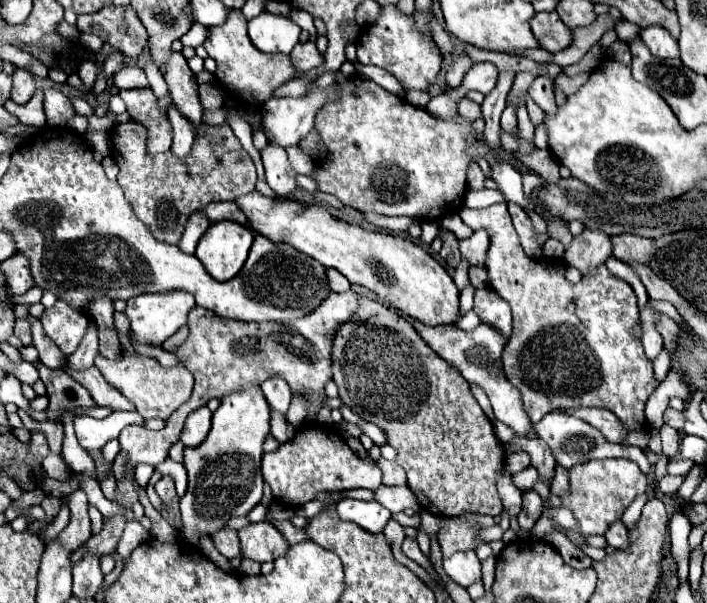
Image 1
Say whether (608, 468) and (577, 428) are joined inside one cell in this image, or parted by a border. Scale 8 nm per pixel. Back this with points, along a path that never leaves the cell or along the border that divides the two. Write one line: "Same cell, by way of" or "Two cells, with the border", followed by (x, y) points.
Two cells, with the border (568, 470), (572, 469), (575, 465), (587, 461), (603, 460), (610, 458), (625, 458), (634, 461), (643, 473), (649, 475)

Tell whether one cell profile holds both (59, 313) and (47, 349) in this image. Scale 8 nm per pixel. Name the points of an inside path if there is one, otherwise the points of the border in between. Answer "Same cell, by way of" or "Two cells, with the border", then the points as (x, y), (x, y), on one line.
Two cells, with the border (38, 318), (47, 337), (66, 356)

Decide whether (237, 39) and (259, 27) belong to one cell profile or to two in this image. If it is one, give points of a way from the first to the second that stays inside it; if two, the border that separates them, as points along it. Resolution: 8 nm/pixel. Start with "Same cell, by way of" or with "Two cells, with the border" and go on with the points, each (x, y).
Two cells, with the border (248, 21), (249, 39), (259, 51), (266, 54), (278, 52), (288, 54)

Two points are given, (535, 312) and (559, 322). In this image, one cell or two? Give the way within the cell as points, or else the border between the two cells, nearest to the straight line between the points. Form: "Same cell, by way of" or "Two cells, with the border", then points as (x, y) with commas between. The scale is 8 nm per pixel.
Same cell, by way of (547, 314)

